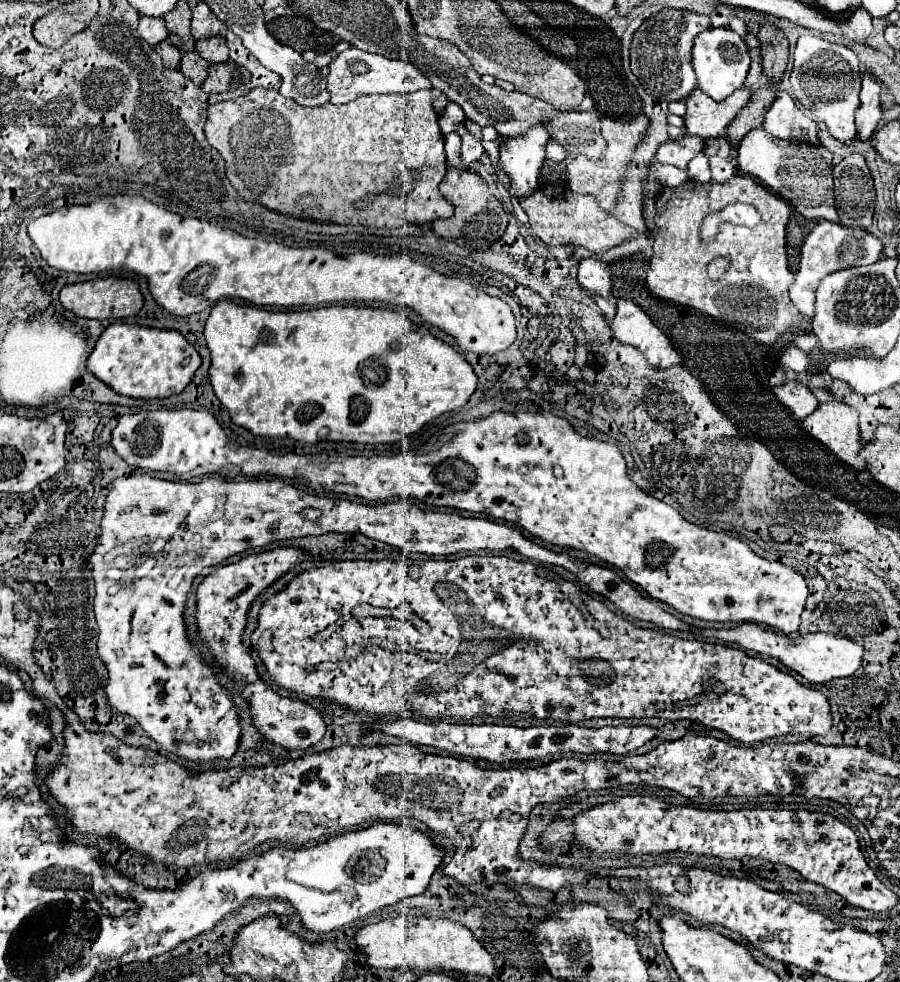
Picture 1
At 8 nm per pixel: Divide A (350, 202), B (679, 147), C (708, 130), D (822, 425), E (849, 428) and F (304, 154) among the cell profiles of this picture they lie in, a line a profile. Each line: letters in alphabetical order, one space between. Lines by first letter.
A F
B
C
D E

